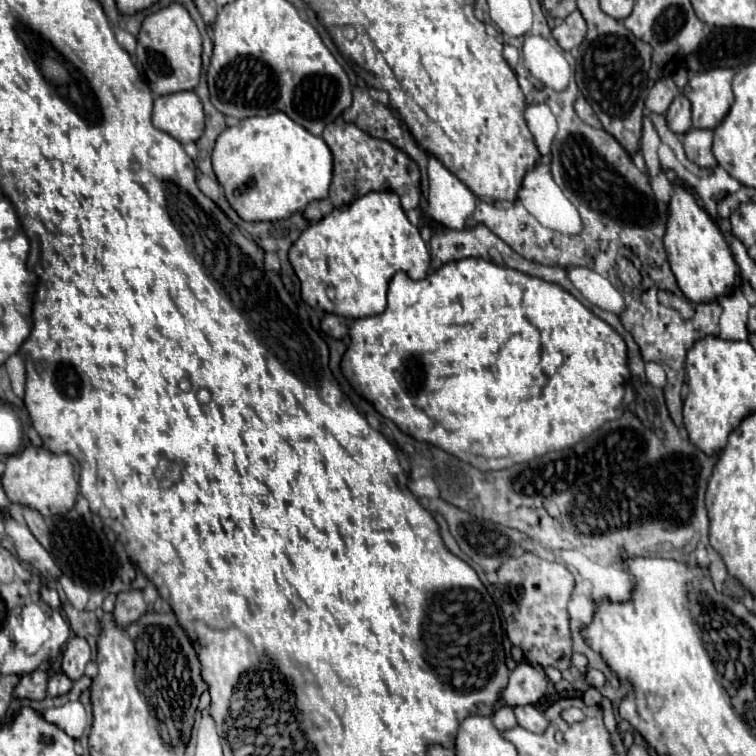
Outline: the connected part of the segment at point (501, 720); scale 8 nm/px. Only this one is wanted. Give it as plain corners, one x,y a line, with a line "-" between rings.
500,707
494,711
492,715
492,723
498,731
508,731
508,729
514,729
518,725
516,721
516,715
514,715
514,709
512,707

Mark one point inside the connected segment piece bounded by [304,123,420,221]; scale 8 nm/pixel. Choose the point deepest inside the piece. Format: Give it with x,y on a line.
363,163

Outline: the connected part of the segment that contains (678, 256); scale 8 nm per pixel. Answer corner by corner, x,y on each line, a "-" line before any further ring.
676,185
676,193
670,201
670,217
664,235
664,249
672,273
676,275
678,287
682,289
686,299
694,303
708,303
732,293
738,275
738,265
732,257
732,251
724,241
722,233
718,231
718,227
706,215
706,211
702,211
696,205
694,197
680,185

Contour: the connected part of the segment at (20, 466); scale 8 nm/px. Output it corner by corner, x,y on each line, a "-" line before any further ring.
26,447
24,451
6,459
2,487
12,503
40,511
44,517
66,513
74,507
78,497
80,465
70,455
56,455
44,447

